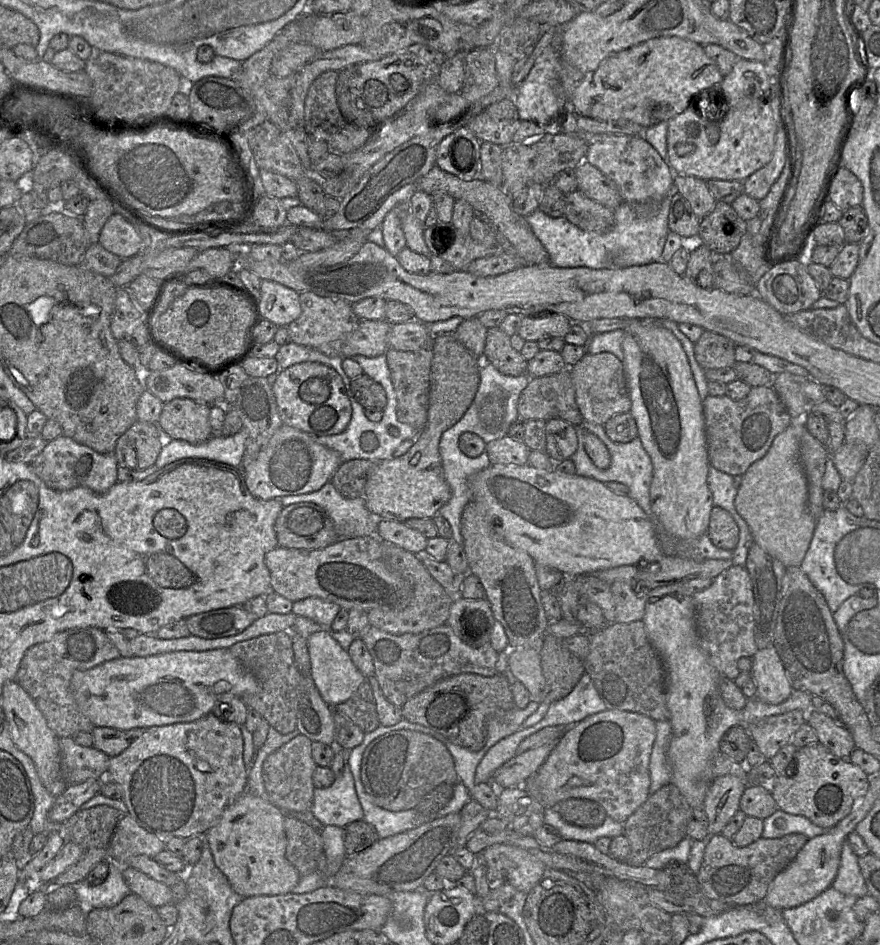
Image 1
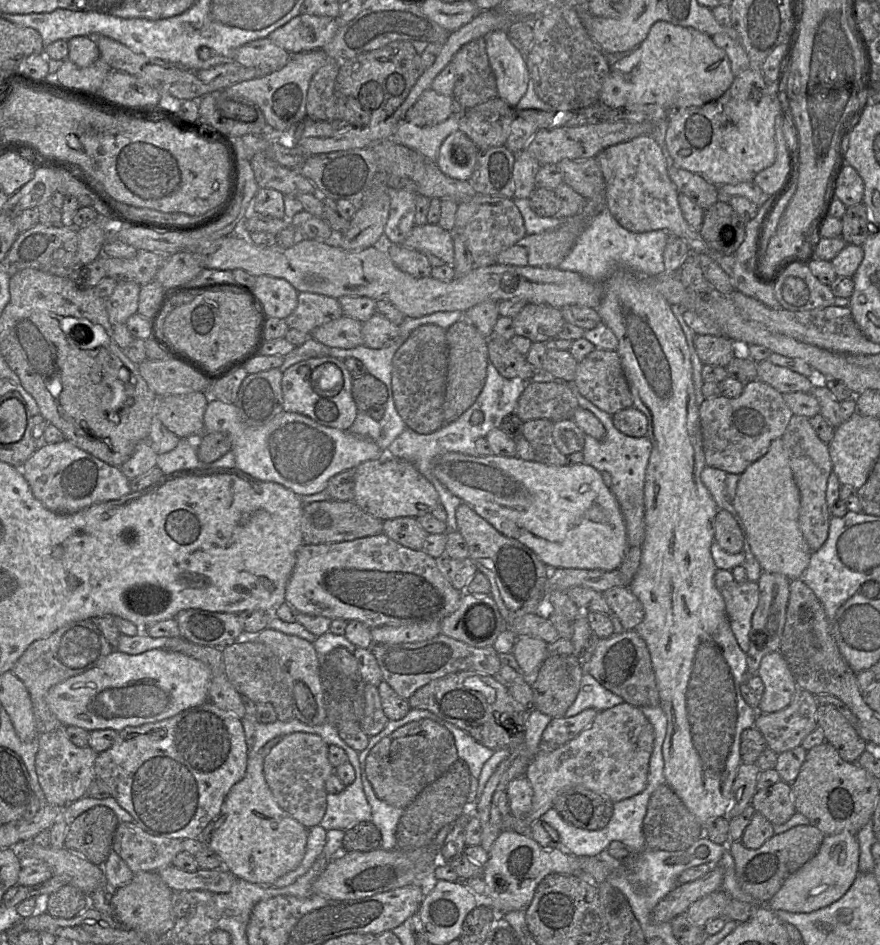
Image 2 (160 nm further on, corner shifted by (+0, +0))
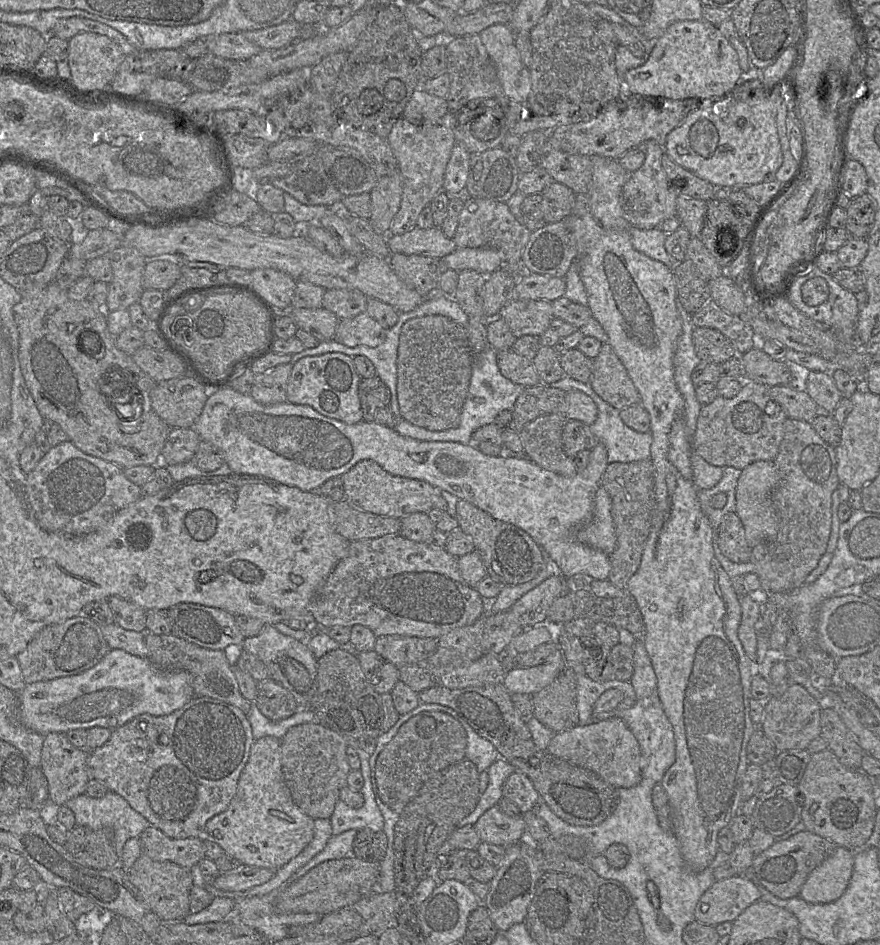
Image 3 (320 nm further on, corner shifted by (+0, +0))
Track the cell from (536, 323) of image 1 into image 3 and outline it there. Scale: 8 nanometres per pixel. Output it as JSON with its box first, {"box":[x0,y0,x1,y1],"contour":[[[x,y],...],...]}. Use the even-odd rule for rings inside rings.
{"box":[497,299,555,338],"contour":[[[511,299],[497,317],[508,324],[516,338],[526,335],[540,337],[555,319],[553,304],[547,300]]]}

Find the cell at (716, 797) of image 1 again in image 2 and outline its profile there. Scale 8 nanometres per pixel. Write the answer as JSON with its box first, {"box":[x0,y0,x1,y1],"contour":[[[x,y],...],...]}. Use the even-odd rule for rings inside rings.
{"box":[725,763,760,820],"contour":[[[742,763],[731,789],[731,802],[725,814],[727,820],[739,816],[750,804],[756,793],[757,778],[760,769],[756,764]]]}

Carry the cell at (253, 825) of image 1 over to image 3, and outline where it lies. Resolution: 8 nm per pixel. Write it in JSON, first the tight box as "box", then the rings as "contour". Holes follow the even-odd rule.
{"box":[202,736,314,870],"contour":[[[266,736],[255,740],[228,808],[206,823],[202,838],[216,843],[242,866],[277,870],[313,839],[314,820],[294,803],[284,780],[281,756],[280,739]]]}

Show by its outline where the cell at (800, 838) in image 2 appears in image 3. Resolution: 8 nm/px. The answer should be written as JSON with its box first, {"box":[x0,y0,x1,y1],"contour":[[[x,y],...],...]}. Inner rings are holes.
{"box":[745,830,836,898],"contour":[[[804,830],[786,840],[775,841],[768,849],[755,855],[749,870],[745,871],[746,876],[778,898],[793,898],[799,896],[810,873],[832,853],[835,847],[836,845],[828,839]]]}

